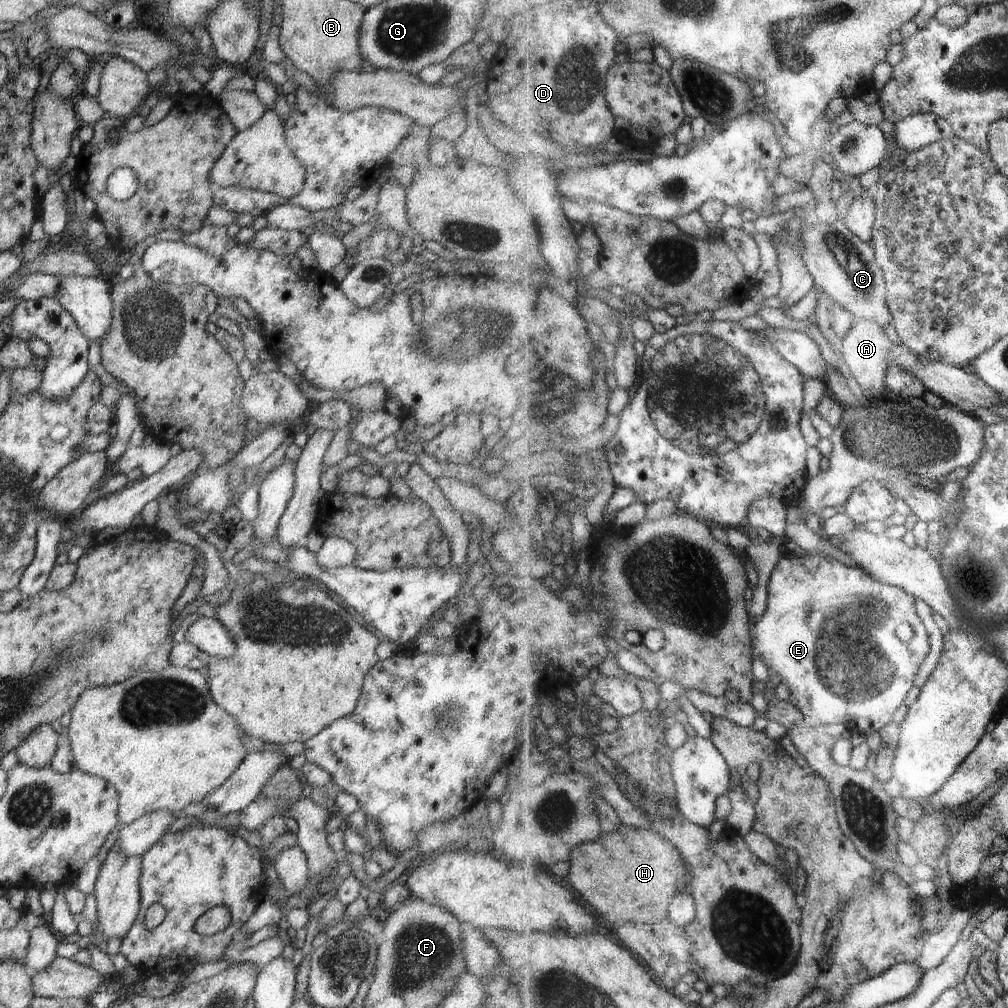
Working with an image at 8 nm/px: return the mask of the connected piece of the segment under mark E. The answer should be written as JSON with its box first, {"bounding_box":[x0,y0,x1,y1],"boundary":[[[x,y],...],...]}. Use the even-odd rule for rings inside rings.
{"bounding_box":[754,553,931,734],"boundary":[[[806,553],[803,562],[810,575],[801,580],[794,576],[794,570],[799,563],[794,557],[783,558],[776,568],[769,589],[768,611],[754,630],[754,654],[767,665],[770,672],[776,673],[776,678],[798,699],[806,726],[843,724],[856,728],[862,734],[873,730],[883,733],[885,727],[894,723],[896,710],[904,705],[910,690],[916,686],[916,674],[931,650],[930,634],[918,614],[916,598],[904,588],[886,585],[861,568],[850,568],[844,562],[834,561],[826,556],[810,556]],[[902,624],[909,624],[914,630],[915,635],[910,640],[902,640],[898,636],[898,628]]]}

